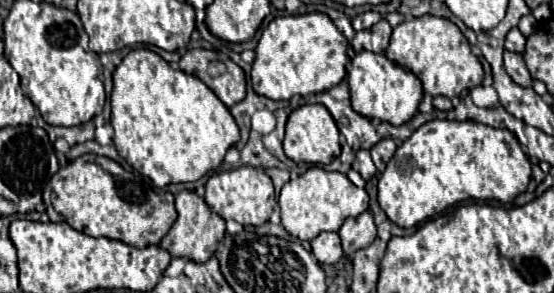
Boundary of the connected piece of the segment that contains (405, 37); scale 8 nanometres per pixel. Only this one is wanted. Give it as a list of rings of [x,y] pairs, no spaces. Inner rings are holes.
[[[419,16],[413,20],[405,20],[393,30],[385,56],[389,60],[395,60],[399,66],[411,70],[421,80],[423,92],[429,96],[463,96],[467,90],[479,86],[485,76],[483,66],[471,52],[467,38],[447,18]]]

